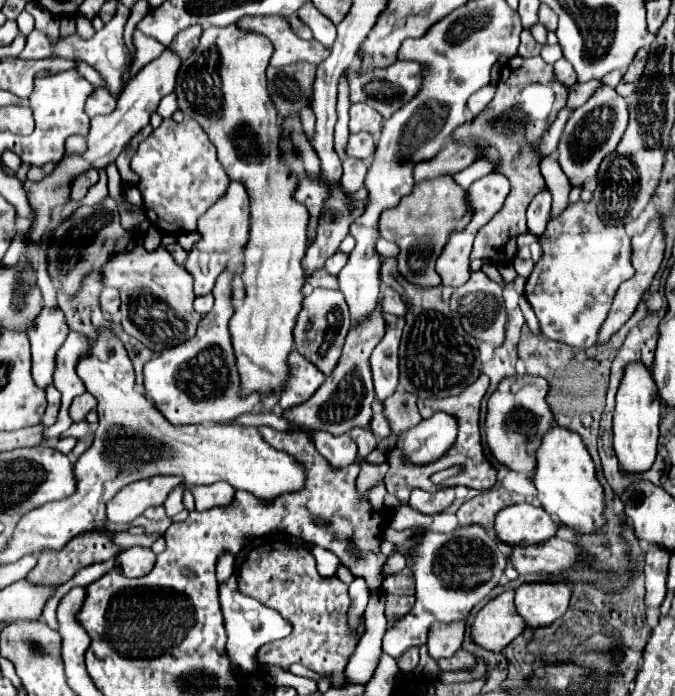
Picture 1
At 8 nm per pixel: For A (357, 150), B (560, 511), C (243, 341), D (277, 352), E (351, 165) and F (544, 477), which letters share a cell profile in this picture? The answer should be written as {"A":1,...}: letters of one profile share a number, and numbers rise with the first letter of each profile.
{"A":1,"B":2,"C":3,"D":3,"E":4,"F":2}

